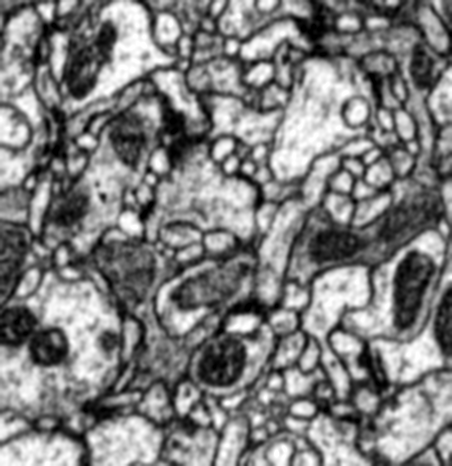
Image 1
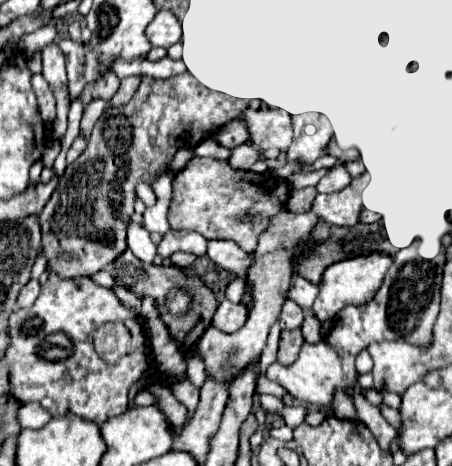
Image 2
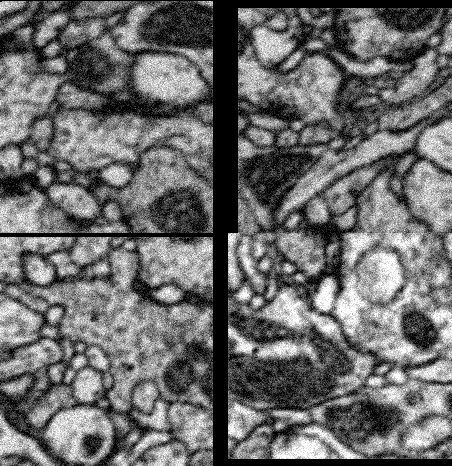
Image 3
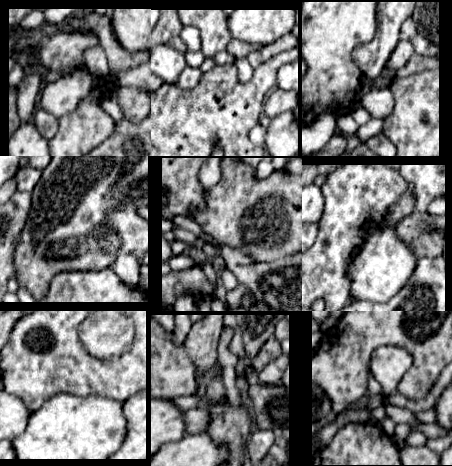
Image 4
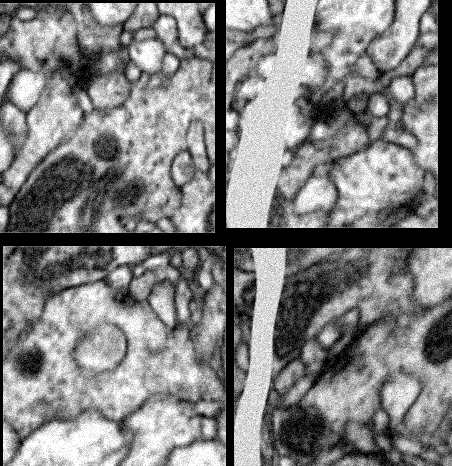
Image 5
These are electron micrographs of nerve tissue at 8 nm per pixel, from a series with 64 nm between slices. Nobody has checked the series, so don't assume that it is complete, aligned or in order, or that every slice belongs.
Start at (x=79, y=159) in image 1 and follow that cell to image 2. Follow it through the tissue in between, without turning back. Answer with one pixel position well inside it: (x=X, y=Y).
(x=79, y=146)

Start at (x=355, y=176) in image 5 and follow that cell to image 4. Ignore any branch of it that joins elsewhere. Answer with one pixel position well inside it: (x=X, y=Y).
(x=358, y=194)

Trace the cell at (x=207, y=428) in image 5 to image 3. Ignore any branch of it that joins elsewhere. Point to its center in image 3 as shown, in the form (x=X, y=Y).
(x=404, y=162)

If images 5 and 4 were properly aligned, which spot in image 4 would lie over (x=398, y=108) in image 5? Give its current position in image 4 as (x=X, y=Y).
(x=377, y=116)

